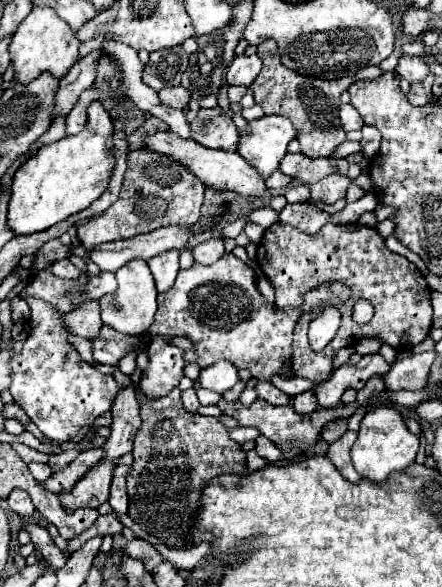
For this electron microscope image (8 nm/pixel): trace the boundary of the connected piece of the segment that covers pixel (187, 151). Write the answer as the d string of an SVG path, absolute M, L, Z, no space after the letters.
M169 130L149 134L147 138L143 138L143 142L145 142L147 150L171 156L173 160L181 162L189 172L193 172L195 178L199 178L203 182L203 186L209 186L213 190L219 190L219 192L221 190L231 190L231 192L237 192L237 194L247 196L247 198L263 198L267 194L267 190L269 190L265 186L265 180L257 174L257 170L253 166L249 166L249 162L245 162L237 152L209 150L209 148L197 144L195 140L179 138L177 134L169 132Z

